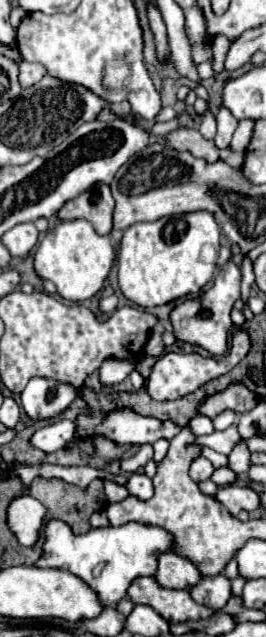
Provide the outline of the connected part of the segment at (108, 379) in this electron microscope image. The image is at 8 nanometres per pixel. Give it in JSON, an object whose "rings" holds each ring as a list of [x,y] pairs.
{"rings":[[[105,360],[105,364],[101,364],[101,382],[105,386],[115,386],[127,374],[131,374],[135,366],[137,366],[135,360]]]}

